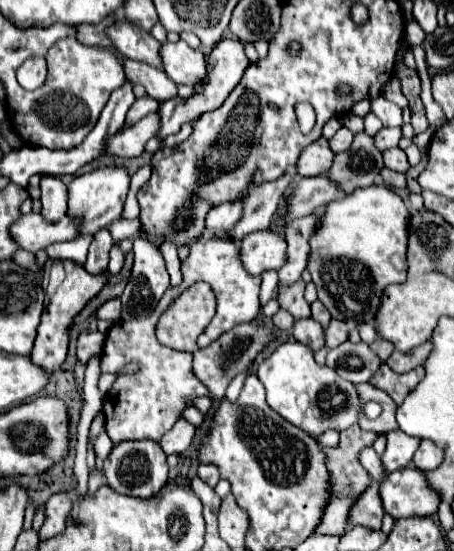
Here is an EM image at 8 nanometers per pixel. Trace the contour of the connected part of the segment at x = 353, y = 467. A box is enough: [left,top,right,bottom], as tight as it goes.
[317,428,377,534]

